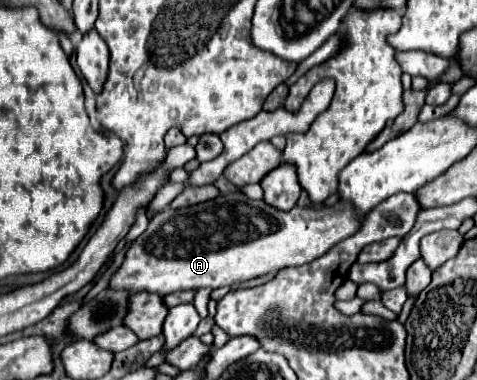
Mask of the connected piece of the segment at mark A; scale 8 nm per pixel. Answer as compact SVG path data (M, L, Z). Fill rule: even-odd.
M244 193L218 195L212 201L184 209L156 213L148 229L130 243L122 265L112 273L108 287L114 291L152 291L168 295L182 289L218 289L280 271L290 265L304 265L324 255L330 245L354 235L360 219L348 203L316 207L294 207L280 211L264 201L252 201Z

